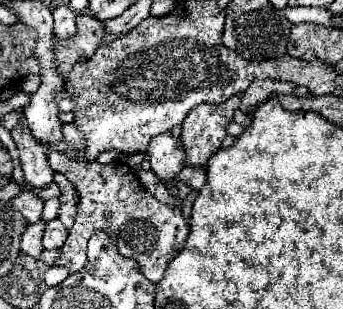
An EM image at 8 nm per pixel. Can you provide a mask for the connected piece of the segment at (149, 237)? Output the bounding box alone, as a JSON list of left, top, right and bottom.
[49,152,189,284]

